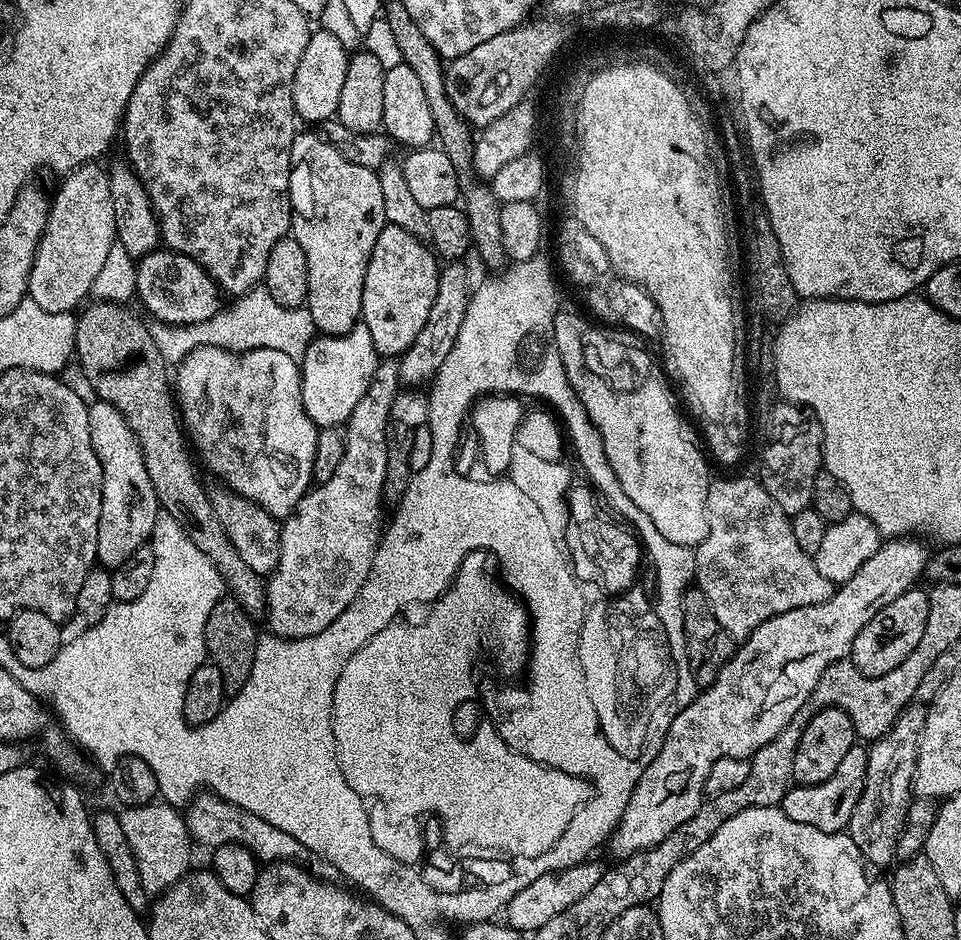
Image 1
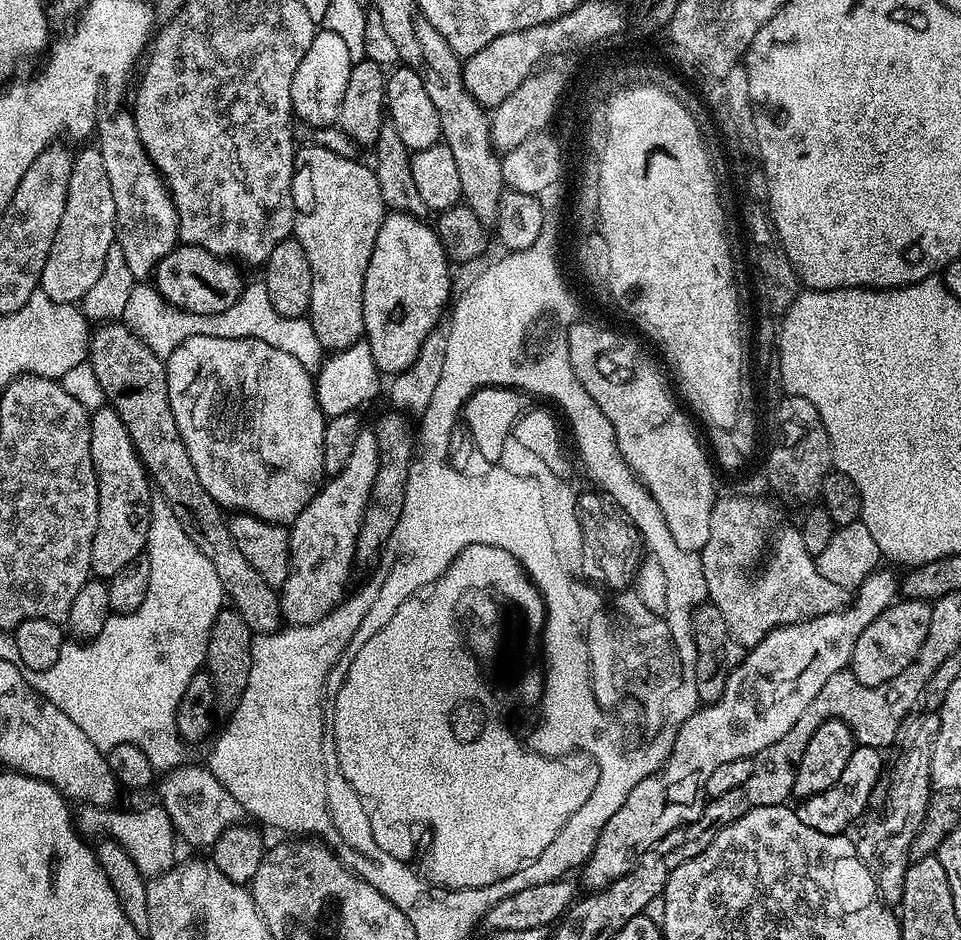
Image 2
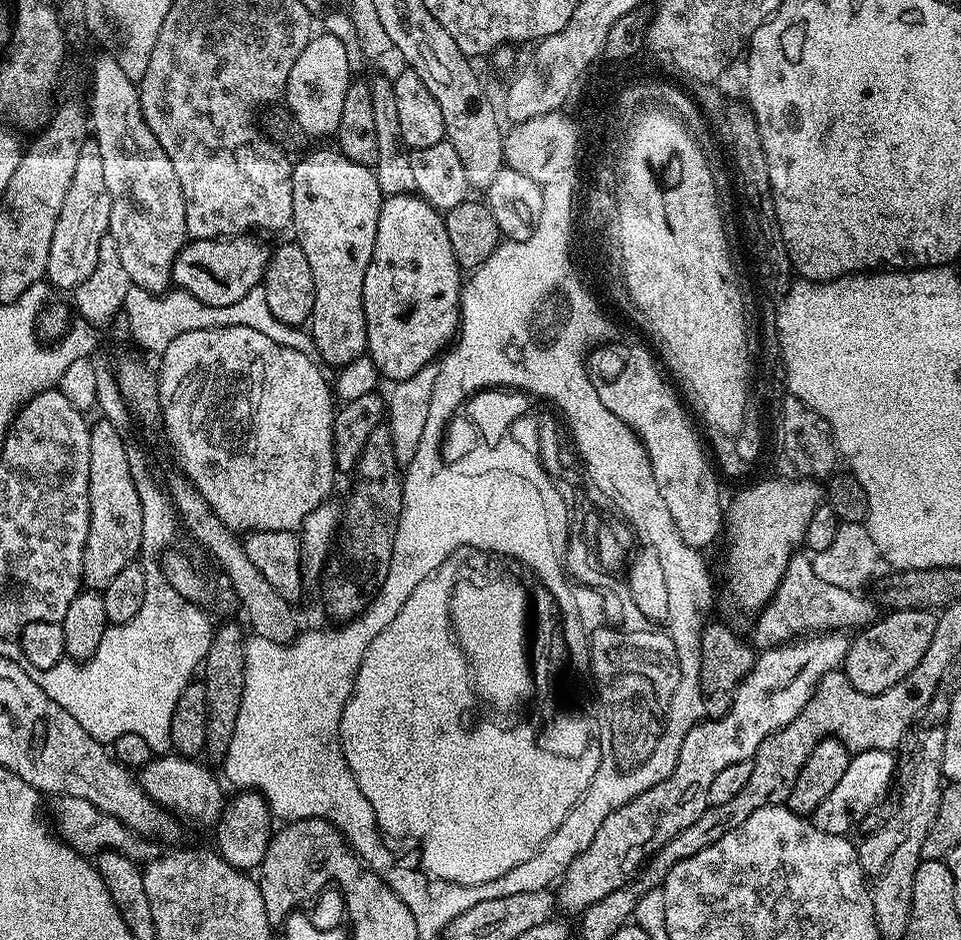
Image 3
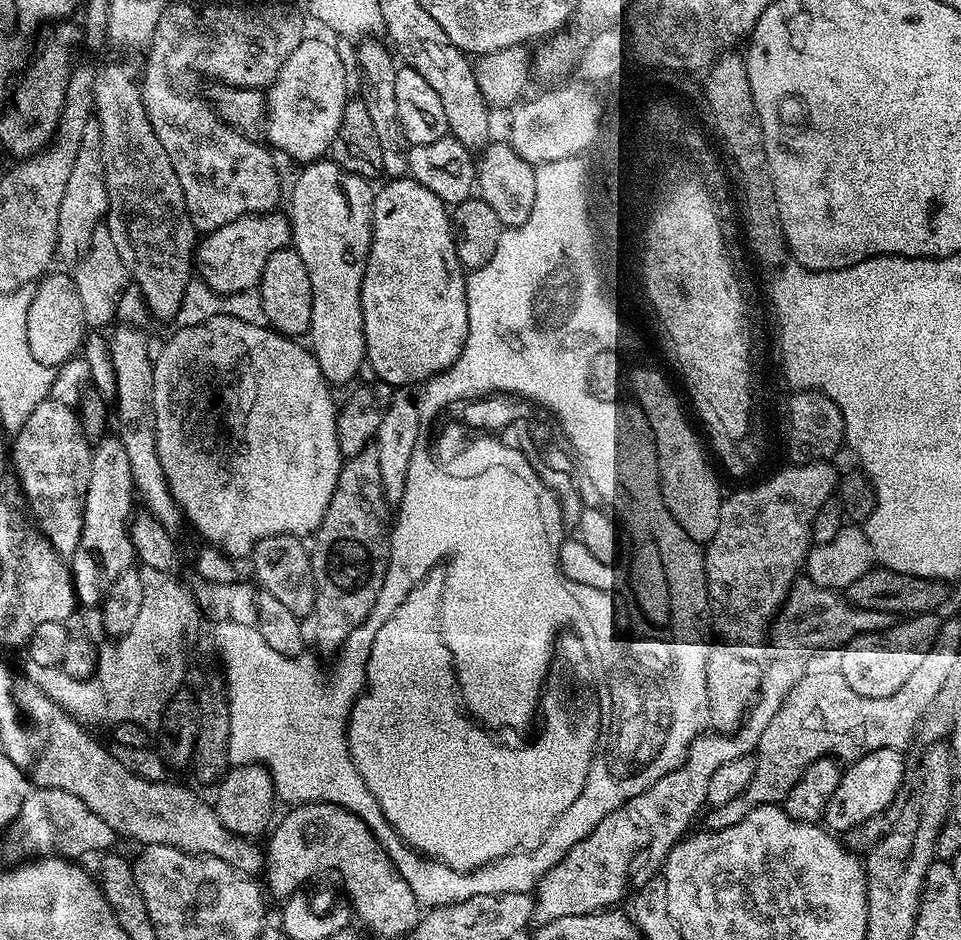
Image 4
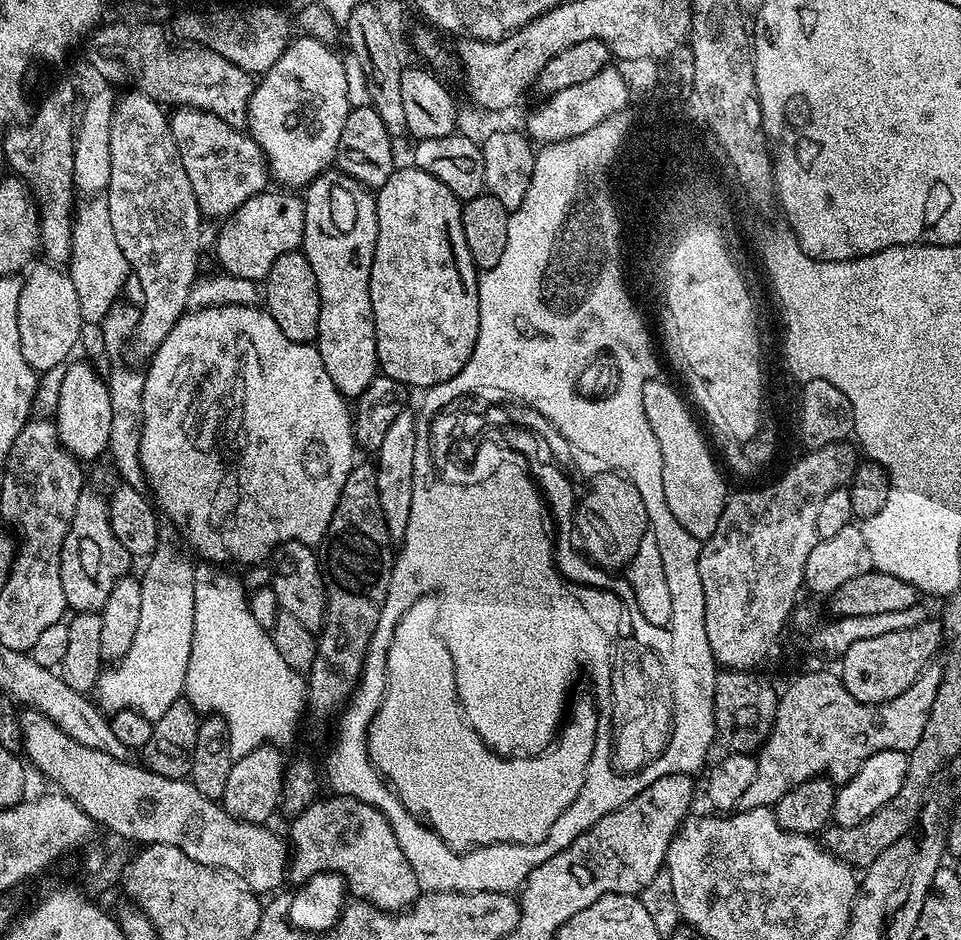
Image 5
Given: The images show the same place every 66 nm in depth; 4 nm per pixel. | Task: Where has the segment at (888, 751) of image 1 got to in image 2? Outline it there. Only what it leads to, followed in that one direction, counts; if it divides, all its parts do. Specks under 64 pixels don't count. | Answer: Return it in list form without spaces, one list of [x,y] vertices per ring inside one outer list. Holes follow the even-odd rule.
[[[932,710],[917,711],[902,722],[895,742],[896,765],[892,768],[892,777],[889,778],[888,789],[884,792],[884,805],[881,808],[873,807],[864,813],[859,825],[860,833],[854,836],[858,854],[876,879],[876,891],[880,899],[888,906],[900,903],[902,886],[910,863],[910,842],[914,842],[932,799],[928,763],[939,729],[940,717]]]

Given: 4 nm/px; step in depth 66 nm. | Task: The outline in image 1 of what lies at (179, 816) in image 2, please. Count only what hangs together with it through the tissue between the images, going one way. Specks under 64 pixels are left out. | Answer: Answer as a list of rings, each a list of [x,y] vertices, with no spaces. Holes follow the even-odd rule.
[[[204,790],[192,797],[183,809],[182,815],[188,832],[197,845],[205,844],[208,850],[227,844],[241,844],[256,855],[260,862],[295,862],[301,866],[307,865],[310,853],[298,838],[286,834],[286,830],[278,830],[278,826],[270,826],[266,818],[258,818],[250,810],[242,810],[242,806],[234,806],[234,802]]]

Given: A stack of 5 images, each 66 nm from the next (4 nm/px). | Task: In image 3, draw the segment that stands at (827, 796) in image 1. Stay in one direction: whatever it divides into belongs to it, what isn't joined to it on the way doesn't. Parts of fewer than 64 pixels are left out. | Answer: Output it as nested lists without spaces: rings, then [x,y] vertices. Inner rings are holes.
[[[866,750],[855,753],[846,766],[846,774],[834,786],[828,797],[811,814],[812,825],[826,834],[848,836],[855,824],[860,824],[876,808],[876,803],[893,787],[894,777],[898,771],[898,760],[886,750]]]

